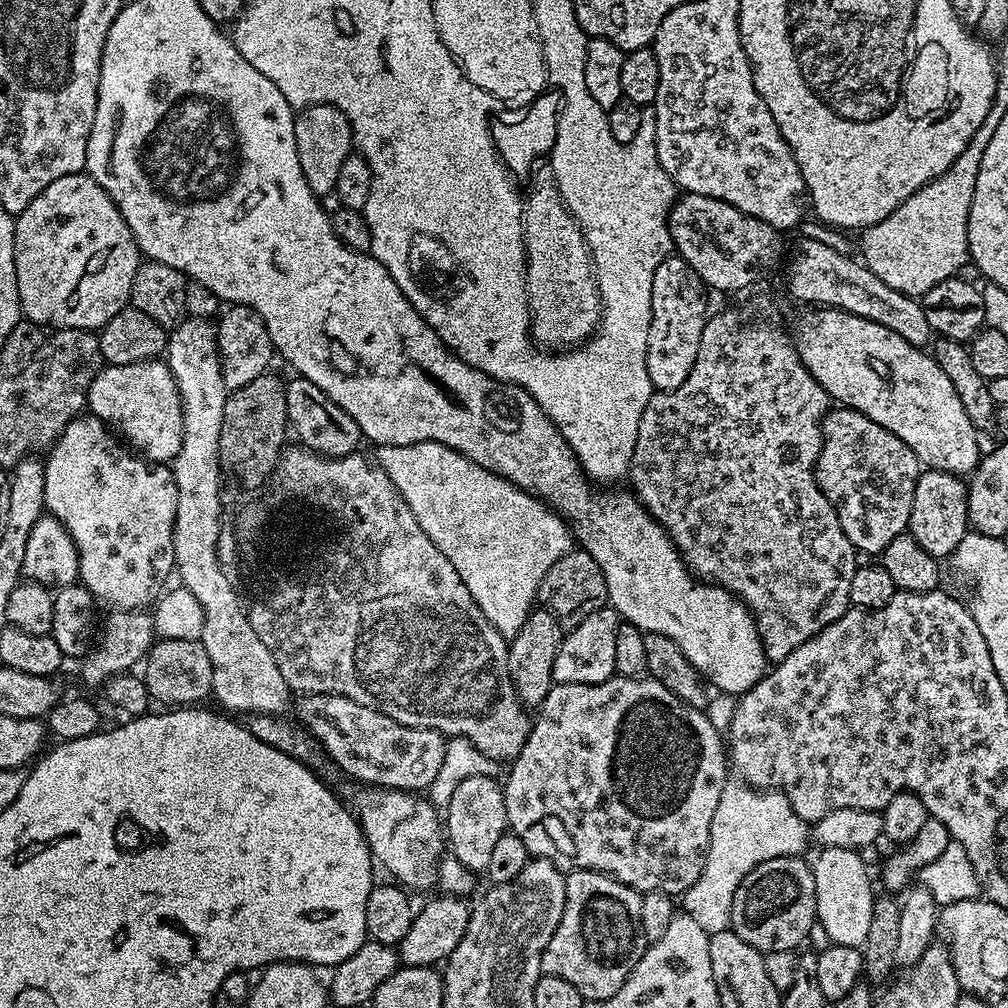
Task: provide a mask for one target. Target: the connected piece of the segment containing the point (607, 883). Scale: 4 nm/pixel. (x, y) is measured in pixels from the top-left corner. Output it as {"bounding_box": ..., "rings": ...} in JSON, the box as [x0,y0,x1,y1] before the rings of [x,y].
{"bounding_box":[540,871,646,1000],"rings":[[[569,871],[566,876],[566,902],[562,910],[562,918],[558,922],[558,930],[554,930],[554,934],[550,938],[548,949],[540,956],[541,973],[554,978],[563,978],[566,982],[570,982],[570,986],[574,986],[574,990],[578,990],[578,994],[582,994],[585,1000],[606,999],[617,994],[622,984],[630,978],[631,971],[634,970],[634,966],[638,964],[640,956],[643,955],[646,949],[644,931],[642,930],[642,902],[640,898],[641,893],[637,892],[636,889],[618,882],[612,876],[604,876],[601,872]]]}

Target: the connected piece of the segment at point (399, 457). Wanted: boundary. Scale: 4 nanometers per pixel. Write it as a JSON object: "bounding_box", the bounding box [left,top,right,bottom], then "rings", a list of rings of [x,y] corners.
{"bounding_box":[378,440,574,642],"rings":[[[427,440],[410,446],[394,446],[381,453],[378,457],[380,469],[390,478],[406,506],[410,506],[414,518],[418,518],[418,526],[426,530],[426,538],[450,558],[450,566],[458,570],[458,578],[462,578],[466,590],[470,590],[470,598],[474,598],[478,610],[486,614],[490,626],[511,642],[518,630],[522,630],[522,622],[528,613],[533,611],[540,583],[546,578],[550,566],[573,551],[574,537],[567,520],[553,512],[544,501],[522,491],[506,478],[470,462],[445,444]]]}

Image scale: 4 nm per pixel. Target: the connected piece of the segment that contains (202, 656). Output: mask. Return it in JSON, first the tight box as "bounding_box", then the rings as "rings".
{"bounding_box":[142,639,213,708],"rings":[[[159,639],[155,641],[145,657],[142,679],[147,686],[149,697],[156,703],[177,708],[201,703],[202,698],[211,695],[213,686],[213,666],[210,656],[200,640]]]}

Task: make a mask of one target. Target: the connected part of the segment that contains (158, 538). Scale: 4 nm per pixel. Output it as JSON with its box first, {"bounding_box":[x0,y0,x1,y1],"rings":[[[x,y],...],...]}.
{"bounding_box":[44,414,178,610],"rings":[[[81,414],[64,427],[47,453],[44,477],[44,507],[47,515],[62,522],[76,543],[80,559],[79,583],[88,588],[97,601],[105,600],[112,604],[108,606],[116,610],[140,610],[151,605],[161,595],[162,589],[168,584],[168,575],[173,575],[176,566],[174,526],[178,510],[178,486],[174,482],[171,467],[167,463],[149,462],[133,454],[98,417]]]}

